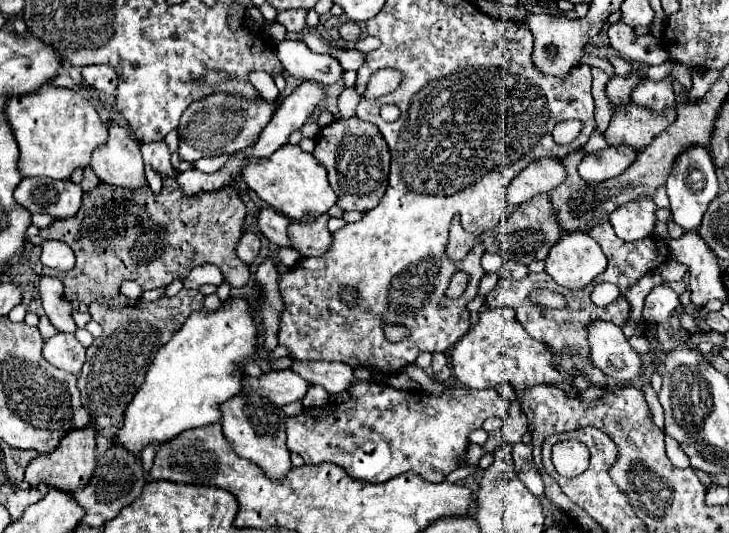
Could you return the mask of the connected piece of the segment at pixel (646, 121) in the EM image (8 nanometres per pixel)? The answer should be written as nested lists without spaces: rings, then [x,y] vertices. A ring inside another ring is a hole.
[[[627,104],[627,108],[619,108],[619,112],[613,114],[609,128],[605,130],[605,140],[611,146],[621,146],[627,144],[641,152],[651,140],[663,132],[669,124],[673,124],[677,112],[671,108],[671,112],[661,112],[653,114],[649,108],[637,106],[637,104]]]

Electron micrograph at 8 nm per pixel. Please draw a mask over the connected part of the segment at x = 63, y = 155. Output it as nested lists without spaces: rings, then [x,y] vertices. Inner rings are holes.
[[[43,86],[37,94],[9,98],[5,102],[5,116],[19,146],[21,176],[67,180],[75,168],[87,166],[95,146],[107,140],[107,124],[99,118],[97,110],[69,88]]]

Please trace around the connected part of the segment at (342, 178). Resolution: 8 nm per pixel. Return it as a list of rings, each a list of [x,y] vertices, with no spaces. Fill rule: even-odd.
[[[349,118],[349,120],[333,120],[329,126],[323,126],[315,138],[317,146],[313,156],[319,164],[325,166],[327,178],[331,188],[337,194],[337,206],[341,210],[357,210],[367,212],[375,208],[385,190],[389,180],[389,146],[383,140],[383,134],[375,124],[367,124],[363,120]]]

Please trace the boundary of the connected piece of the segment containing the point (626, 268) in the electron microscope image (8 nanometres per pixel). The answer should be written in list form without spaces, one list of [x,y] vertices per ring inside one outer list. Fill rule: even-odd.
[[[603,222],[603,224],[595,226],[595,228],[591,228],[589,234],[601,244],[601,248],[603,248],[607,260],[609,260],[609,266],[607,266],[607,270],[599,276],[599,280],[617,284],[619,290],[621,290],[621,294],[625,294],[625,292],[627,292],[635,282],[639,282],[647,272],[651,272],[651,270],[655,270],[657,266],[661,266],[663,256],[661,256],[659,250],[669,250],[667,244],[665,244],[661,238],[657,238],[657,236],[647,236],[647,238],[635,240],[635,242],[623,242],[621,238],[617,238],[617,234],[615,234],[615,230],[611,228],[609,222]]]

